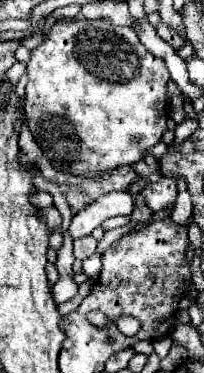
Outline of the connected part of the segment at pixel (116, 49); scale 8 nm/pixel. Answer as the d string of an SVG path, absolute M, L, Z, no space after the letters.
M59 20L51 32L45 36L45 40L31 50L31 60L27 64L27 98L25 98L25 118L27 124L35 136L35 142L39 144L39 148L43 150L43 154L57 166L63 168L67 172L79 174L79 176L99 176L99 174L107 174L119 166L127 166L127 164L135 164L139 160L145 158L147 150L151 146L155 146L163 132L165 132L165 108L167 108L167 82L169 82L169 70L163 64L161 58L155 58L153 54L149 54L145 50L145 46L139 42L137 34L133 28L127 26L115 26L109 20Z

